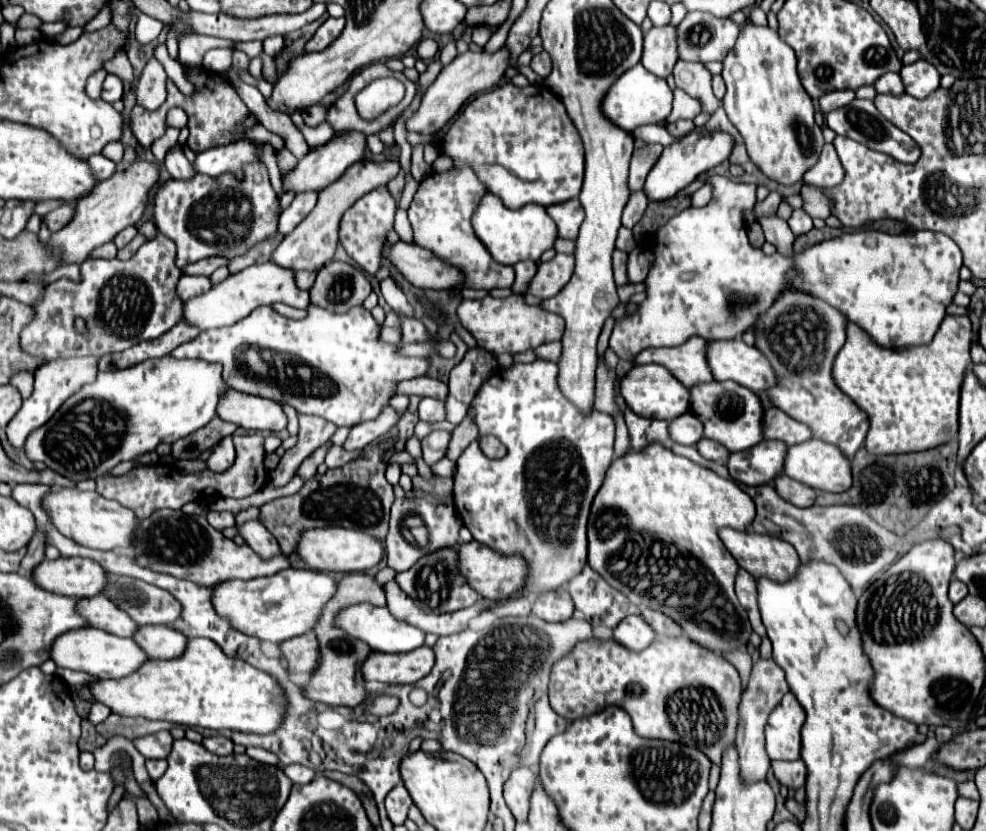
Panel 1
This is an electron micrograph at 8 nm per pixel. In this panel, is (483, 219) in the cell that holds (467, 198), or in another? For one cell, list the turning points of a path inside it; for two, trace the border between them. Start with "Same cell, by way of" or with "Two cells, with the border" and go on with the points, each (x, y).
Two cells, with the border (488, 192), (483, 197), (480, 205), (476, 206), (471, 223), (476, 236), (482, 241), (484, 248), (487, 248), (492, 258)

